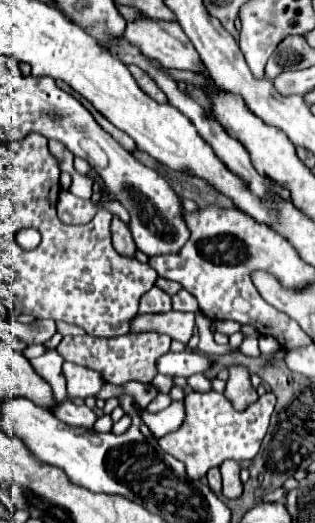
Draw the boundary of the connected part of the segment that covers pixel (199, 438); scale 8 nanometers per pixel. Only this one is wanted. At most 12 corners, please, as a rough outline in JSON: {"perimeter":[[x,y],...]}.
{"perimeter":[[216,390],[184,398],[164,452],[202,480],[224,460],[252,460],[274,412],[266,392],[244,412]]}

